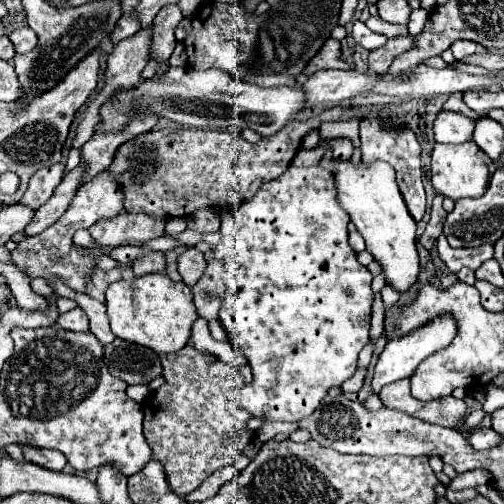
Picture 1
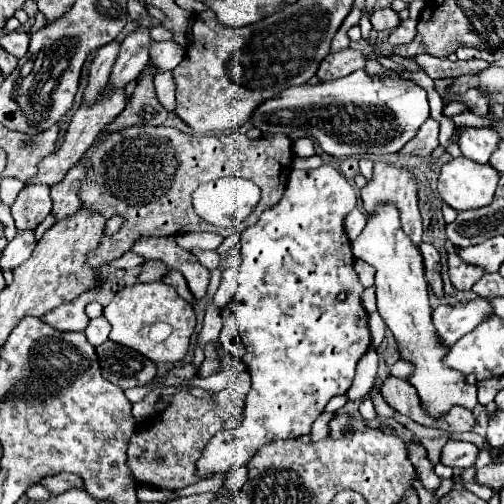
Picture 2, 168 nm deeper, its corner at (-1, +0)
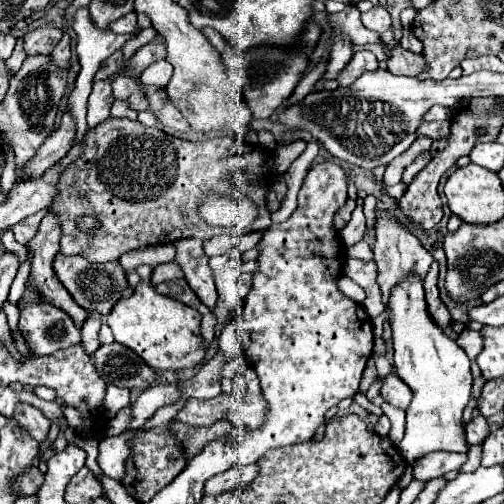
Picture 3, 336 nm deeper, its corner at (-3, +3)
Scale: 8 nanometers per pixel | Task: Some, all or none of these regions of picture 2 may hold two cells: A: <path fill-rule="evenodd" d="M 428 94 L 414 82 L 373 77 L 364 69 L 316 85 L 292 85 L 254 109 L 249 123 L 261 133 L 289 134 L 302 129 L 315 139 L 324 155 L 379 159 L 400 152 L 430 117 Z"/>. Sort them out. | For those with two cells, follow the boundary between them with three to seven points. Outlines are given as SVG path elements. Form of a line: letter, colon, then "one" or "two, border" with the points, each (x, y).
A: one

